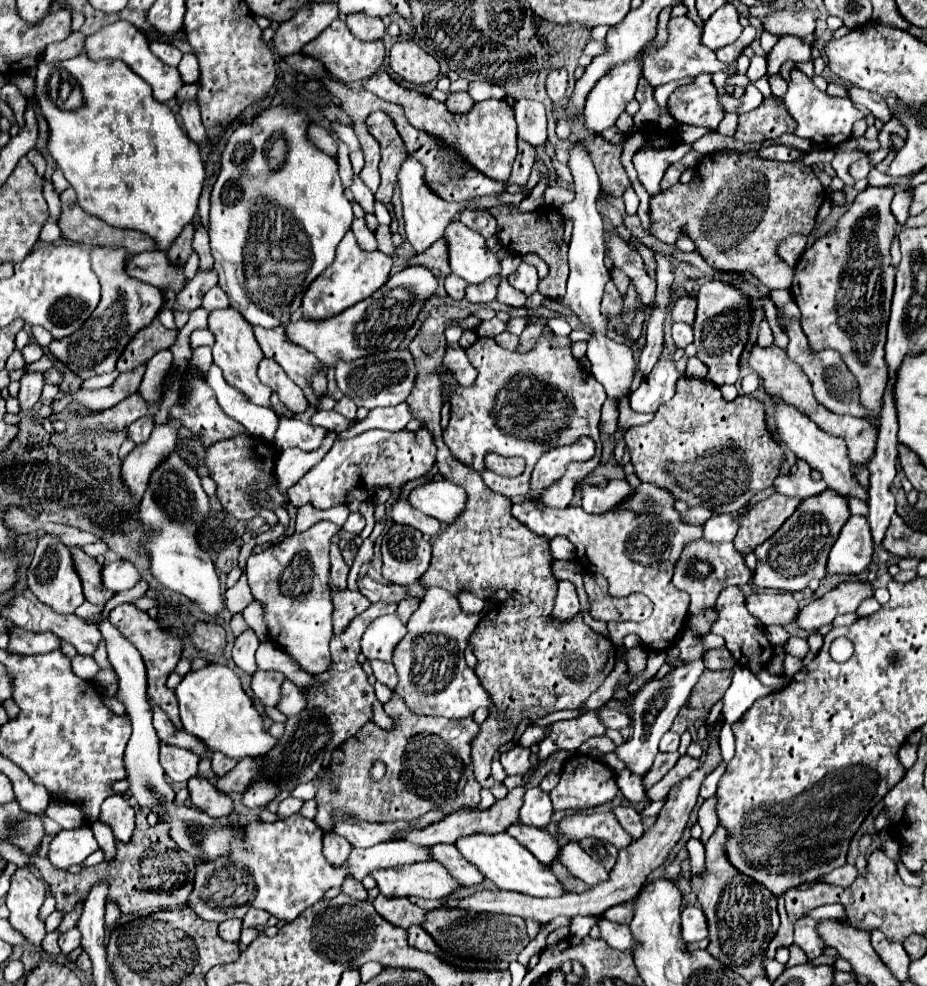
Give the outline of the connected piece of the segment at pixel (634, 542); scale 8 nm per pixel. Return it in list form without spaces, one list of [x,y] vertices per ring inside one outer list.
[[[586,436],[572,446],[562,446],[544,454],[532,472],[530,492],[524,496],[524,502],[512,504],[512,516],[546,538],[554,538],[556,534],[566,536],[576,546],[576,560],[582,568],[586,572],[602,574],[610,584],[612,596],[630,596],[634,592],[646,594],[654,602],[654,612],[648,622],[608,622],[610,640],[620,644],[626,634],[636,634],[648,650],[664,650],[676,642],[676,636],[686,626],[686,612],[690,604],[688,592],[682,592],[672,584],[674,564],[686,542],[702,536],[702,528],[682,524],[680,514],[672,506],[674,496],[654,484],[640,484],[634,496],[622,502],[622,508],[602,516],[590,516],[580,506],[564,509],[536,506],[536,502],[542,502],[542,492],[563,476],[568,464],[587,461],[594,454],[595,444]]]

